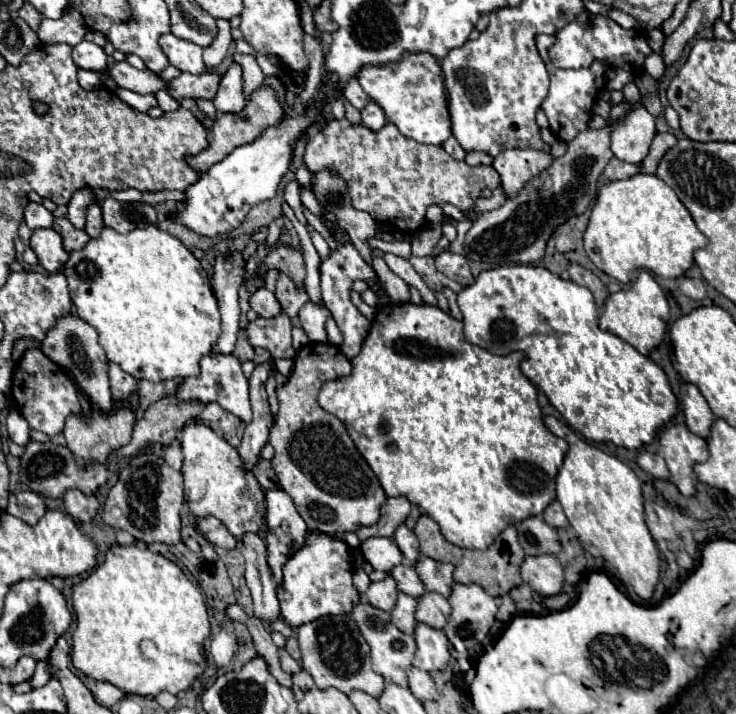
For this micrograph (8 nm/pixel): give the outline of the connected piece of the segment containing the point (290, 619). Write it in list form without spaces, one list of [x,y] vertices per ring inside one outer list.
[[[311,533],[305,547],[295,551],[283,567],[283,585],[277,587],[277,597],[281,603],[281,615],[291,627],[317,621],[325,615],[347,615],[353,603],[359,601],[359,593],[353,587],[353,565],[349,557],[349,547],[333,539],[331,535]]]

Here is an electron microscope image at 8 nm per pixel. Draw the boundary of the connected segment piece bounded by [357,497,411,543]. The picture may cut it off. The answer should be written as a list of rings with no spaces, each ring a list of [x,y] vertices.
[[[389,497],[385,505],[381,507],[381,519],[379,523],[365,527],[365,531],[357,531],[359,541],[367,541],[369,537],[393,537],[395,529],[405,523],[407,515],[411,511],[411,503],[405,497]]]

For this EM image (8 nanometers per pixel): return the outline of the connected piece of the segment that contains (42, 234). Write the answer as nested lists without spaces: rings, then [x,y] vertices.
[[[35,229],[31,235],[31,249],[49,273],[59,271],[69,257],[63,247],[63,239],[55,229]]]

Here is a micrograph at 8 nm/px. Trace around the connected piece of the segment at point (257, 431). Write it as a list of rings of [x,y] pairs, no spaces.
[[[263,363],[255,367],[251,379],[249,379],[249,395],[251,395],[251,409],[253,409],[253,421],[247,423],[241,445],[239,445],[239,457],[243,459],[243,471],[251,471],[261,457],[263,447],[269,443],[269,429],[271,429],[271,409],[267,403],[265,393],[265,381],[269,377],[271,369],[269,363]]]

